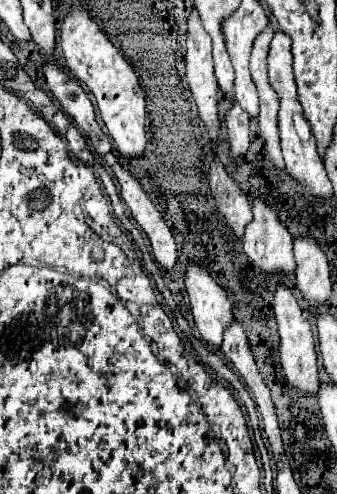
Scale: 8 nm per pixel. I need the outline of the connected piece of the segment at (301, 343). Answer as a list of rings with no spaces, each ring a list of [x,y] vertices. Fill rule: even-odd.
[[[278,285],[276,291],[274,291],[274,303],[272,303],[272,309],[274,309],[274,317],[276,317],[276,323],[278,323],[278,333],[280,333],[280,363],[282,363],[282,369],[286,373],[286,379],[292,387],[300,389],[304,395],[316,395],[318,391],[318,385],[320,385],[320,379],[318,379],[318,365],[316,365],[316,351],[314,351],[314,337],[312,337],[312,329],[310,329],[310,323],[306,321],[296,297],[294,297],[294,291],[286,285]]]

